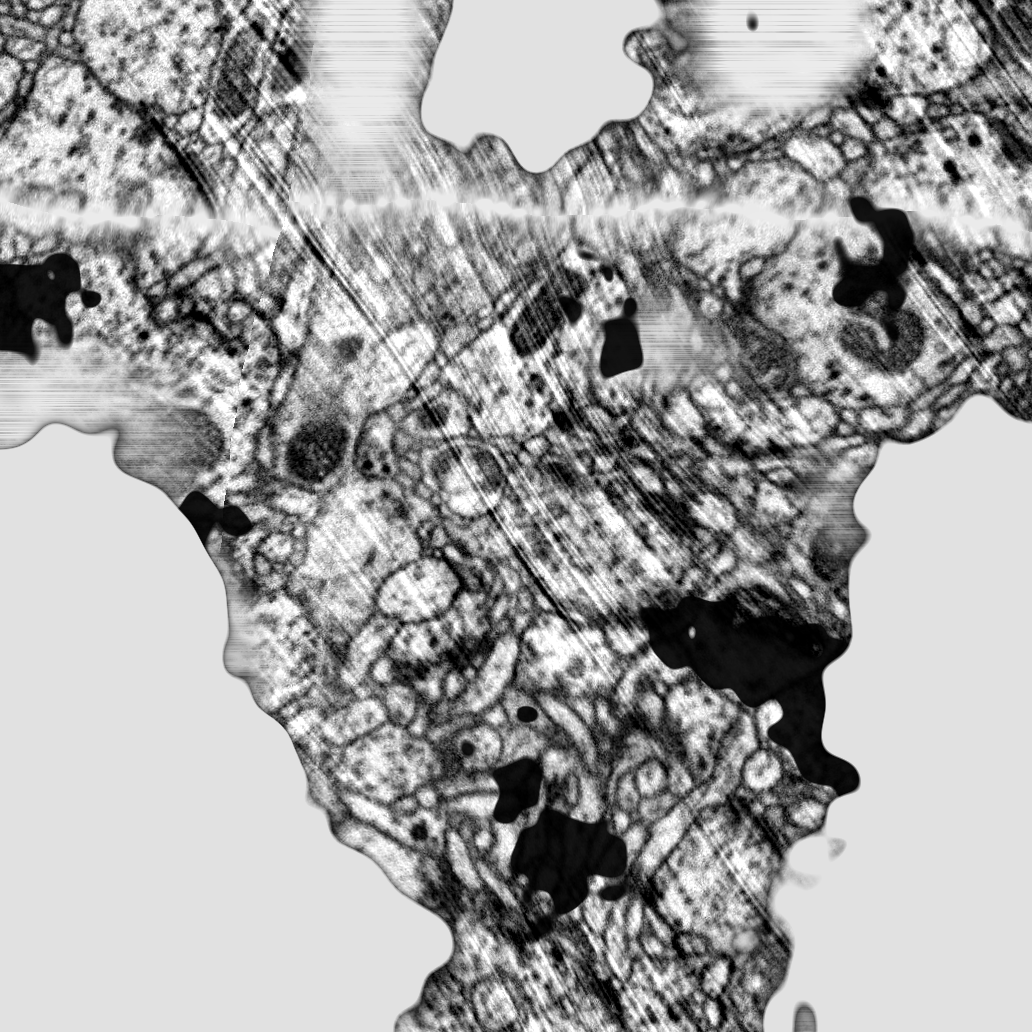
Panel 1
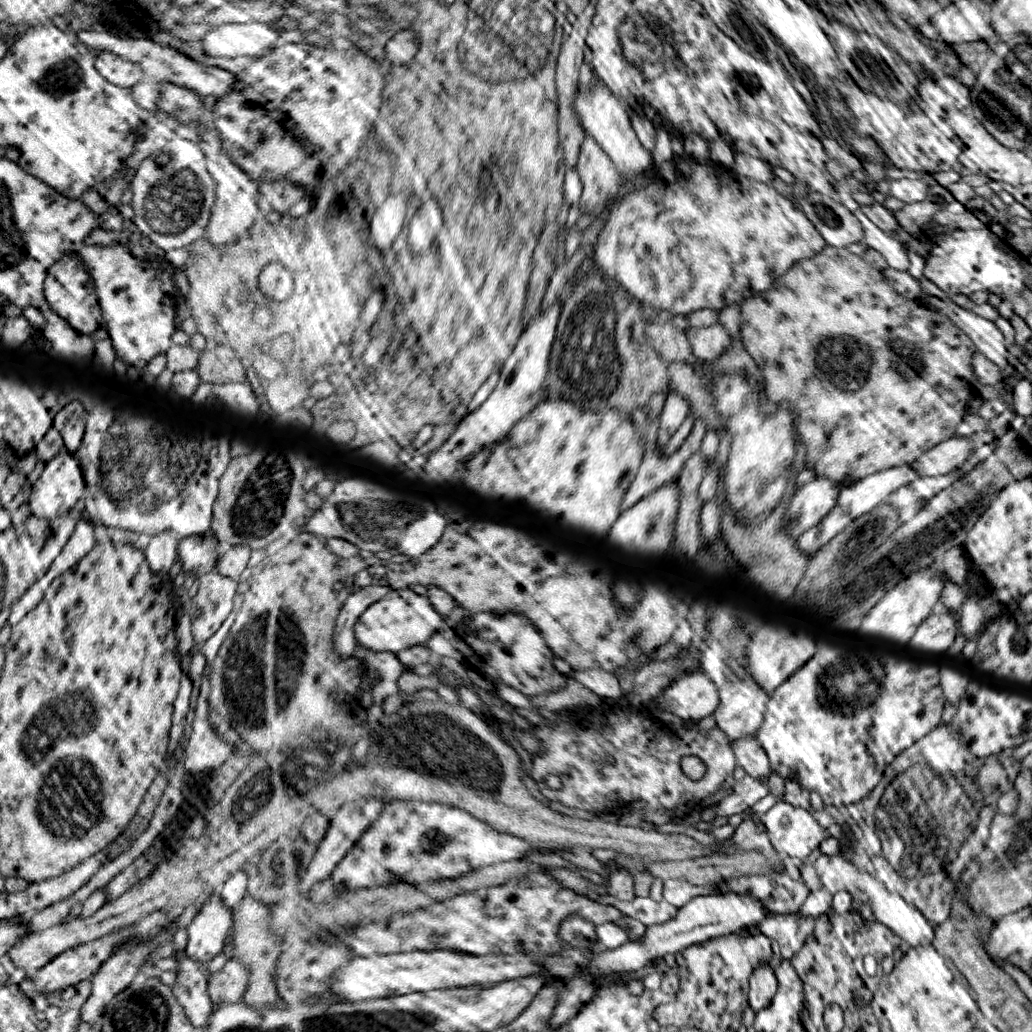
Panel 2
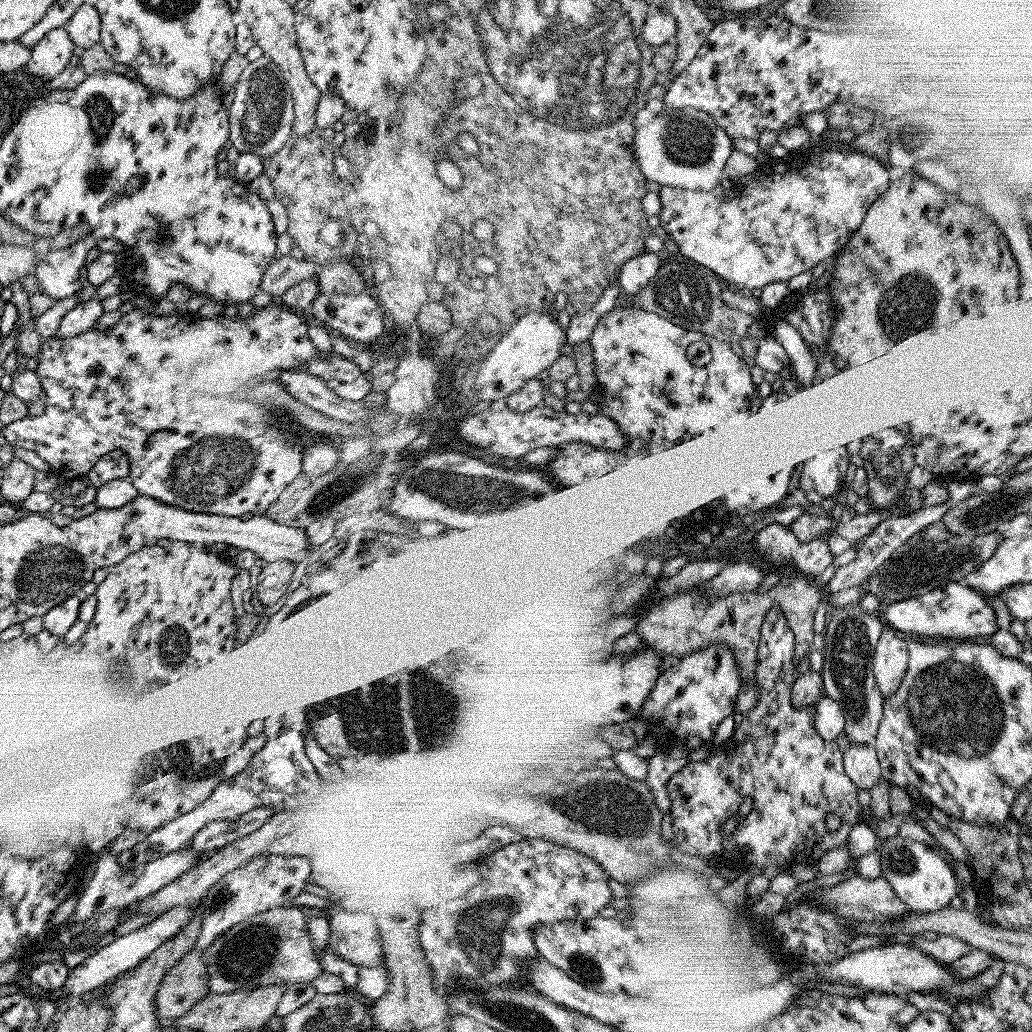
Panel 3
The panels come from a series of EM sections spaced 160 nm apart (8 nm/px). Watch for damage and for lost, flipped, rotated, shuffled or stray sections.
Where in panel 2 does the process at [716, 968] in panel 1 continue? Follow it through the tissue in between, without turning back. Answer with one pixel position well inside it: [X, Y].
[763, 986]

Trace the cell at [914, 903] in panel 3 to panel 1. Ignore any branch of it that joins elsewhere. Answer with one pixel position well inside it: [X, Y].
[809, 813]

